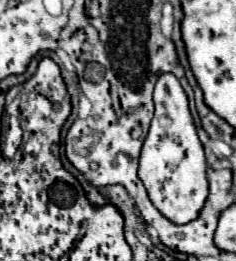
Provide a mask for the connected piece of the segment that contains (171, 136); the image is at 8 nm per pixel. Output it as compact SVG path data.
M161 74L155 84L155 118L143 142L139 160L139 178L147 188L153 206L171 222L187 224L199 218L201 208L209 194L205 178L205 154L199 142L193 118L187 106L187 94L173 74Z

